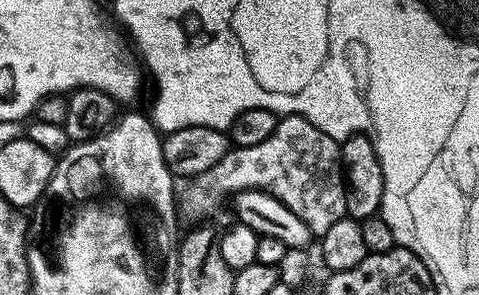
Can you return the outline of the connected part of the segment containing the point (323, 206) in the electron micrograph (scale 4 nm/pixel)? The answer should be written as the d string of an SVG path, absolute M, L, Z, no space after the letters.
M291 115L277 120L270 139L254 143L254 147L229 148L228 153L210 167L210 171L202 171L185 185L188 186L182 189L178 209L188 217L210 216L223 197L231 198L243 189L261 189L274 195L274 199L286 203L286 207L290 207L290 211L310 227L313 235L330 231L330 227L346 215L340 145L330 135L318 131L314 123Z

